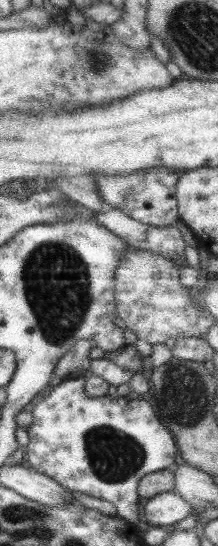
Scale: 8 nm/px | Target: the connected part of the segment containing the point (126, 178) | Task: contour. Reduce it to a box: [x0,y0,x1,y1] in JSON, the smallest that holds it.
[96,167,181,227]

